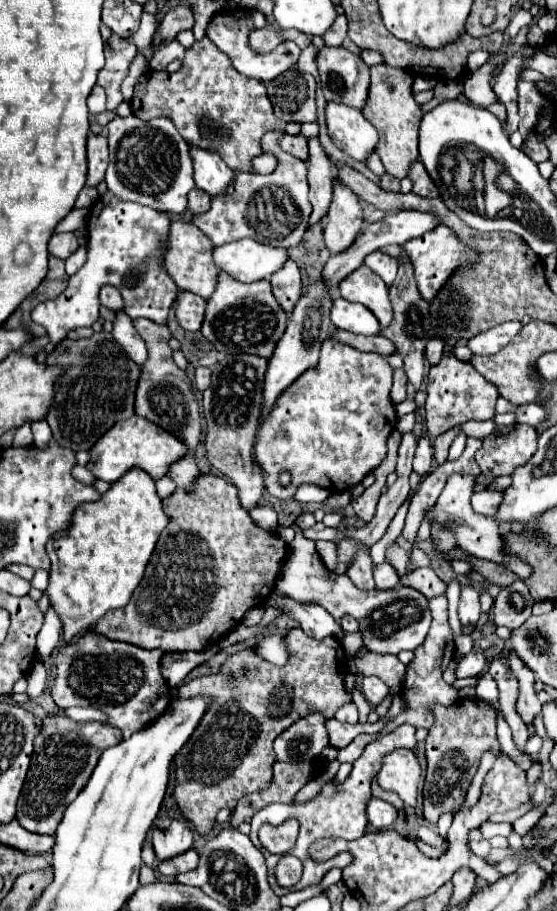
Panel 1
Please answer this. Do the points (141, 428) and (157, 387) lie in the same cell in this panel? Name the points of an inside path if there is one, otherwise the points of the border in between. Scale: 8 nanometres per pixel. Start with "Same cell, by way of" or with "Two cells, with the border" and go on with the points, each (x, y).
Two cells, with the border (136, 414), (162, 427), (165, 431), (176, 435), (188, 447), (189, 451)

